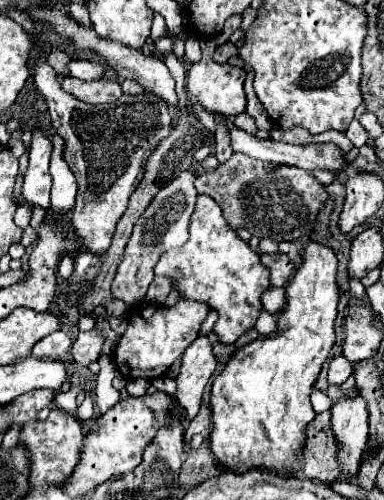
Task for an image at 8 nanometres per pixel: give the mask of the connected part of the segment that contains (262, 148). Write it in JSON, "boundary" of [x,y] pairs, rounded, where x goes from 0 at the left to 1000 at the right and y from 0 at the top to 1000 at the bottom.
{"boundary":[[[560,230],[560,242],[586,242],[602,258],[602,294],[612,306],[638,306],[659,318],[680,318],[680,322],[701,322],[701,326],[716,326],[716,330],[768,330],[768,334],[784,334],[794,342],[810,342],[810,338],[846,338],[846,342],[888,342],[893,334],[893,302],[867,290],[867,286],[810,286],[810,290],[758,290],[758,286],[732,286],[732,282],[685,282],[685,278],[669,278],[664,270],[648,270],[628,258],[617,258],[607,250],[602,238],[586,238],[581,230]]]}

